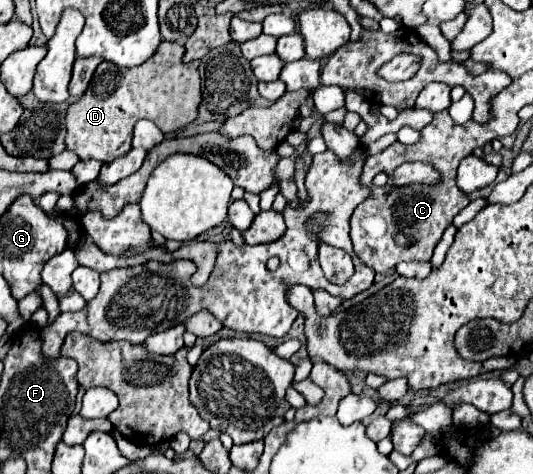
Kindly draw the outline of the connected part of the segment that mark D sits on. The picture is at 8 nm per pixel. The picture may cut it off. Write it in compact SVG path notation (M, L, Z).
M163 41L157 53L139 67L123 69L103 61L95 69L87 93L67 107L67 149L77 153L83 161L97 159L101 163L111 163L129 153L133 127L139 119L153 121L163 133L173 133L189 125L197 117L197 107L201 103L201 77L199 61L183 63L183 53L185 47L181 43Z

